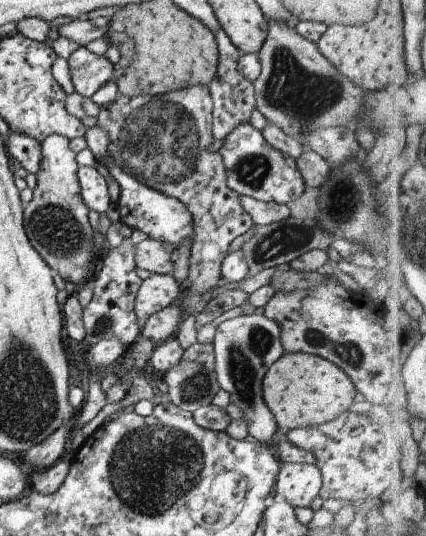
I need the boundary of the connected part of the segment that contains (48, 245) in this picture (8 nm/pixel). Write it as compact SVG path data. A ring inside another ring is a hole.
M50 135L41 142L41 163L36 174L33 199L25 205L24 230L32 248L44 258L50 268L76 287L94 278L102 261L99 235L90 224L90 208L82 200L78 182L76 153L69 147L69 138Z

